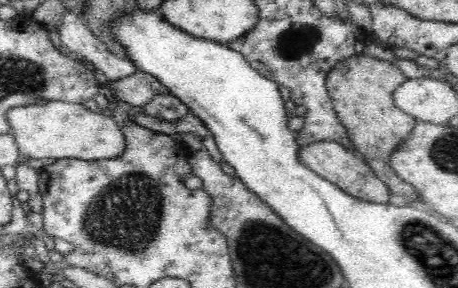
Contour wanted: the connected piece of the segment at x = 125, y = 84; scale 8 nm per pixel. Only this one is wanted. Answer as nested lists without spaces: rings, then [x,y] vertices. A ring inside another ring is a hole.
[[[139,70],[129,77],[113,80],[109,89],[119,100],[129,103],[134,109],[149,103],[153,97],[164,91],[156,77]]]

